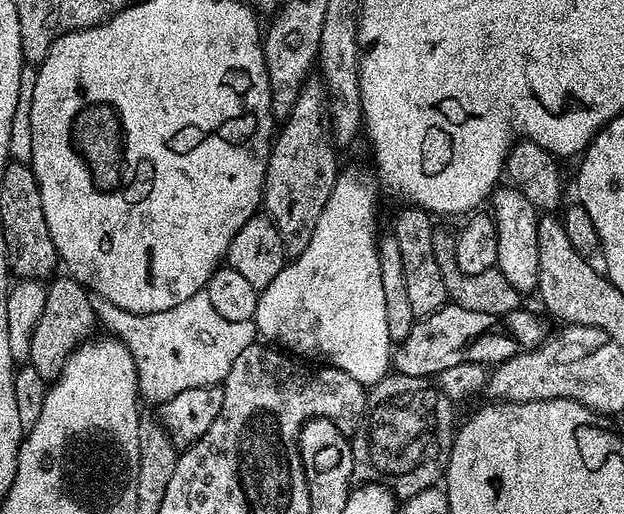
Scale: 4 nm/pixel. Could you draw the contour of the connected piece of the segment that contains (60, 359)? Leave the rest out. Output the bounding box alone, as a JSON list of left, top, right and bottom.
[30,275,97,382]

